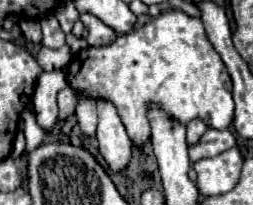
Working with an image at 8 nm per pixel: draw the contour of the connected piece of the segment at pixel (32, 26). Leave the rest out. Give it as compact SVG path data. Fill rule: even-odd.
M22 20L20 22L20 30L22 30L26 40L30 40L34 44L40 44L42 32L40 32L40 22L38 20Z

